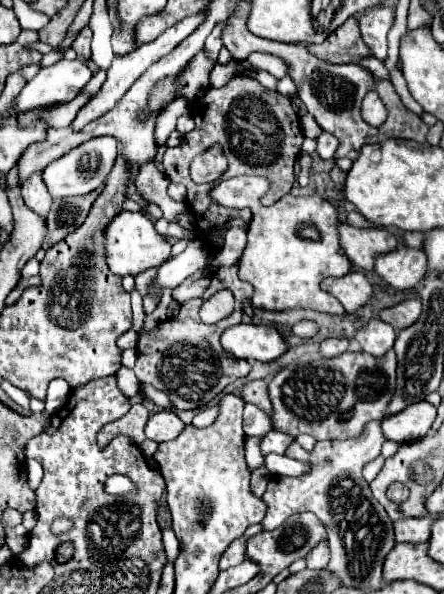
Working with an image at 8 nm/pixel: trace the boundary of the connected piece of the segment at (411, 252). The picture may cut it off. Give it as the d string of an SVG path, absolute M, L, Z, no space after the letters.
M399 246L397 250L377 258L375 272L395 290L411 290L427 276L427 258L423 250Z

